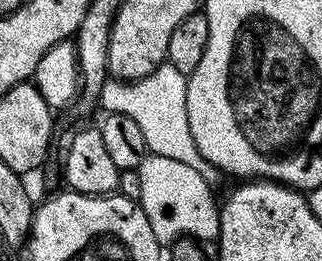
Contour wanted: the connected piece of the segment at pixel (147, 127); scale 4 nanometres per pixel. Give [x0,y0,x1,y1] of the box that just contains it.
[132,67,222,186]

